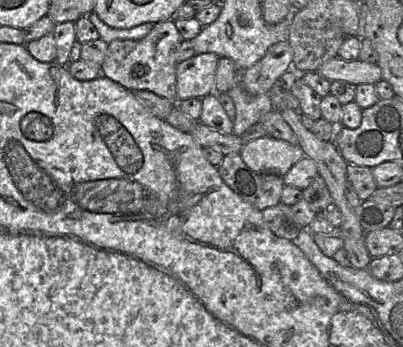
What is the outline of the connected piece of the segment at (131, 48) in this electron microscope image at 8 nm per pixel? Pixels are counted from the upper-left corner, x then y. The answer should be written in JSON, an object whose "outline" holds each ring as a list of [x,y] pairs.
{"outline":[[[174,20],[154,24],[152,30],[141,40],[113,40],[108,43],[101,75],[130,91],[146,90],[168,100],[176,100],[175,50],[182,41]]]}

